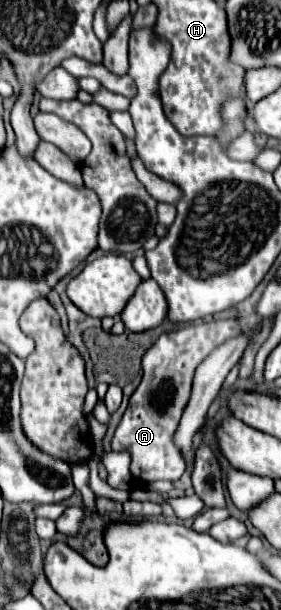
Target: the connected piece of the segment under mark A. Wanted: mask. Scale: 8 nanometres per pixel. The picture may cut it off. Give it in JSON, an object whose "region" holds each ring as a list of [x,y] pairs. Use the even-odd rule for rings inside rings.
{"region":[[[216,320],[188,326],[182,330],[162,334],[142,358],[142,382],[130,398],[130,404],[114,432],[111,449],[115,452],[128,450],[131,455],[130,473],[134,480],[150,484],[154,480],[176,482],[184,470],[186,462],[172,444],[172,434],[178,428],[180,416],[190,400],[192,378],[196,366],[220,344],[242,334],[238,320]]]}

